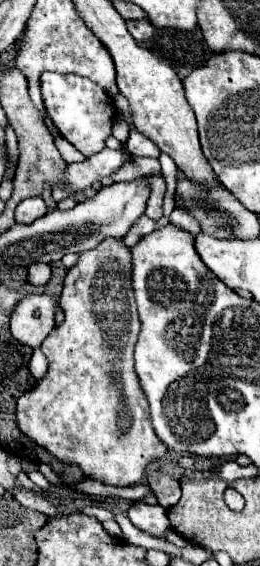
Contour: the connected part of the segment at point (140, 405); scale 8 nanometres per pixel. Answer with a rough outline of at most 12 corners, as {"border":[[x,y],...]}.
{"border":[[131,248],[65,276],[17,426],[111,486],[167,446],[133,366]]}

